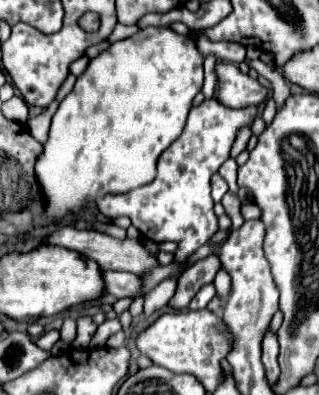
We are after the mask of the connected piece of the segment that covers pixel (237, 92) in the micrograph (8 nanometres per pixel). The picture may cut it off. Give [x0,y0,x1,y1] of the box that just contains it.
[215,62,267,108]

